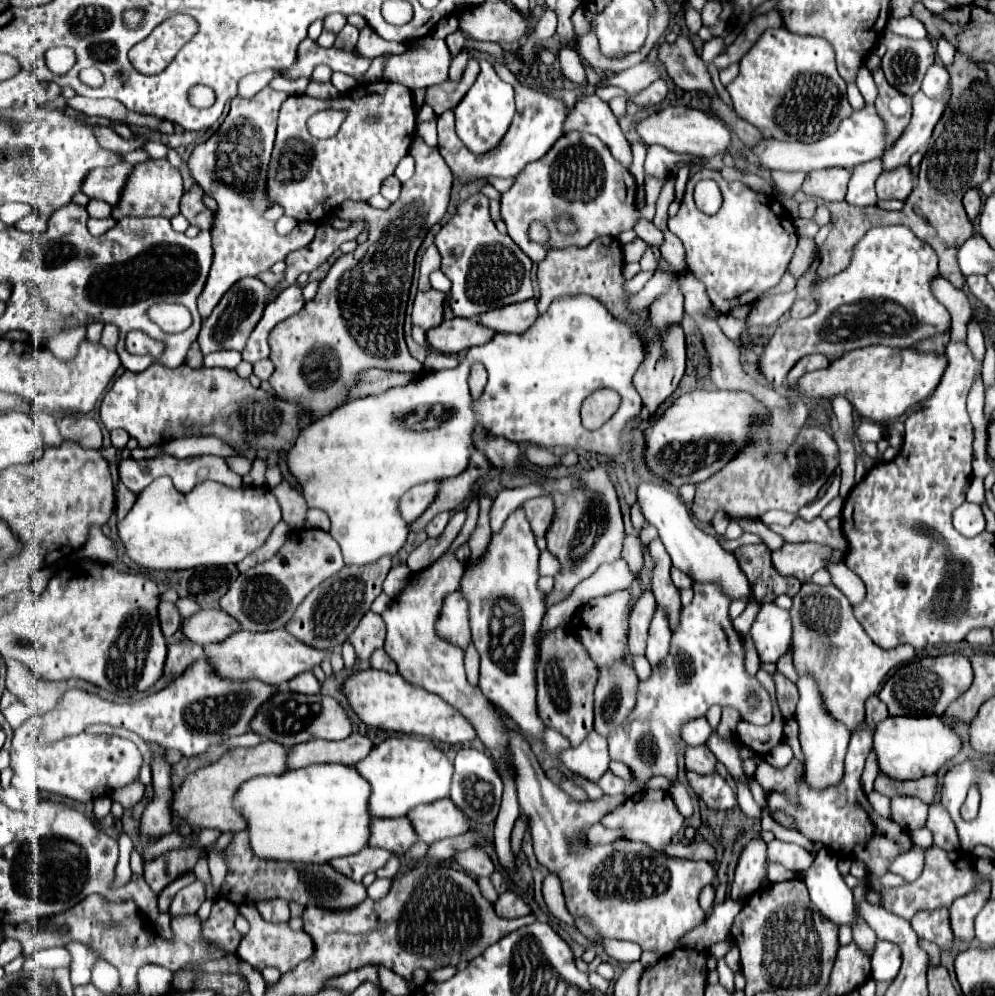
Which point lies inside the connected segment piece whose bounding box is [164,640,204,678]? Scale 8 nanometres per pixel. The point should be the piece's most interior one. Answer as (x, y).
(180, 655)

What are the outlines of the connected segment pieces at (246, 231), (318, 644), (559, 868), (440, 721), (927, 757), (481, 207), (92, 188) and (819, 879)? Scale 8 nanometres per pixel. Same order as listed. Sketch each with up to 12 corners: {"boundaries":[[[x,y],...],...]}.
{"boundaries":[[[288,94],[236,96],[188,160],[218,202],[210,316],[234,282],[270,270],[316,234],[280,236],[266,184]],[[392,558],[344,566],[314,588],[286,630],[342,646],[382,592]],[[510,732],[518,804],[566,908],[670,954],[710,862],[590,846],[624,796],[576,802]],[[372,668],[342,690],[368,726],[446,744],[476,728],[440,696]],[[888,716],[874,730],[880,772],[936,774],[962,748],[942,716]],[[484,194],[436,234],[454,316],[534,296],[532,260]],[[134,164],[96,168],[82,192],[116,206]],[[820,848],[802,880],[822,914],[852,924],[852,890],[832,850]]]}

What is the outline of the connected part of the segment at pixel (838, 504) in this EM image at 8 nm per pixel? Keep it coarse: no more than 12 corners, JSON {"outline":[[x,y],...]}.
{"outline":[[838,496],[822,510],[822,518],[828,522],[840,516],[844,500]]}

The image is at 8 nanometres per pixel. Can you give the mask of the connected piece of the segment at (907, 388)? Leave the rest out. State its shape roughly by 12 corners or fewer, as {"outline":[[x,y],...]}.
{"outline":[[868,346],[804,374],[812,400],[844,394],[894,422],[936,390],[946,354]]}

